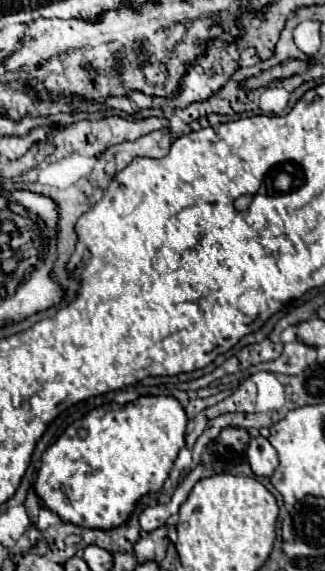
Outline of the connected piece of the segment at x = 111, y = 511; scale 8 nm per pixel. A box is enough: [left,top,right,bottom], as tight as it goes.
[34,397,186,531]

